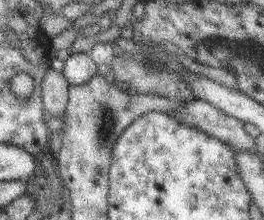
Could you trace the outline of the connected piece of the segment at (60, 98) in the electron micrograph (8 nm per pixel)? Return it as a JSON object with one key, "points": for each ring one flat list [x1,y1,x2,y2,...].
{"points":[[47,69,43,75,40,95,42,106,51,118,62,119,68,103,68,82,59,71]]}

